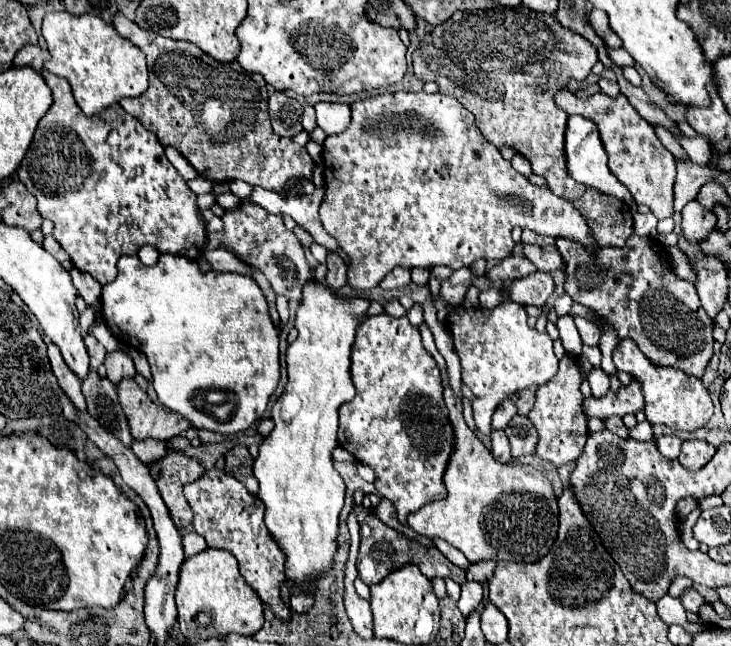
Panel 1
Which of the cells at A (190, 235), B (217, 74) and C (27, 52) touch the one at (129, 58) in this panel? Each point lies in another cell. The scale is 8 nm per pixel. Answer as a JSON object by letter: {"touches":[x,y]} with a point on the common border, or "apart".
{"A":{"touches":[73,95]},"B":{"touches":[145,60]},"C":{"touches":[46,59]}}

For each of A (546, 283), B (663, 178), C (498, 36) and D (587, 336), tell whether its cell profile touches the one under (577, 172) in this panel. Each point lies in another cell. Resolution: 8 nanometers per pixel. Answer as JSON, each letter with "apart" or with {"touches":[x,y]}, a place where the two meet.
{"A":"apart","B":{"touches":[606,153]},"C":{"touches":[577,180]},"D":"apart"}

